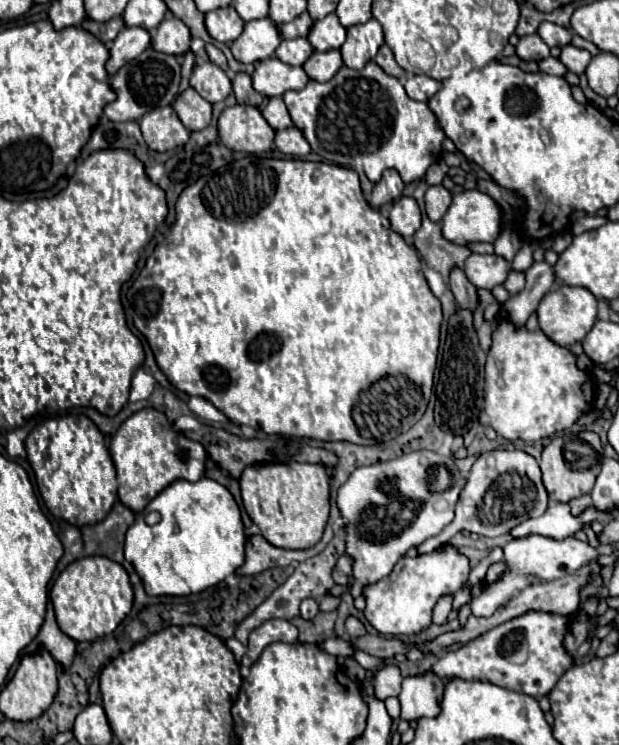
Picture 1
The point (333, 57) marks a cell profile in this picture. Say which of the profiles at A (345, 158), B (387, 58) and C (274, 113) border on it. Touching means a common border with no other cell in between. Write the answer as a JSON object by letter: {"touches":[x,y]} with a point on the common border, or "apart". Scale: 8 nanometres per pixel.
{"A":{"touches":[327,80]},"B":"apart","C":"apart"}

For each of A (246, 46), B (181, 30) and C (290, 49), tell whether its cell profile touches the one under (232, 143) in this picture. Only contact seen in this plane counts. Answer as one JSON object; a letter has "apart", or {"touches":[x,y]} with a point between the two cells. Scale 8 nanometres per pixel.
{"A":"apart","B":"apart","C":"apart"}

